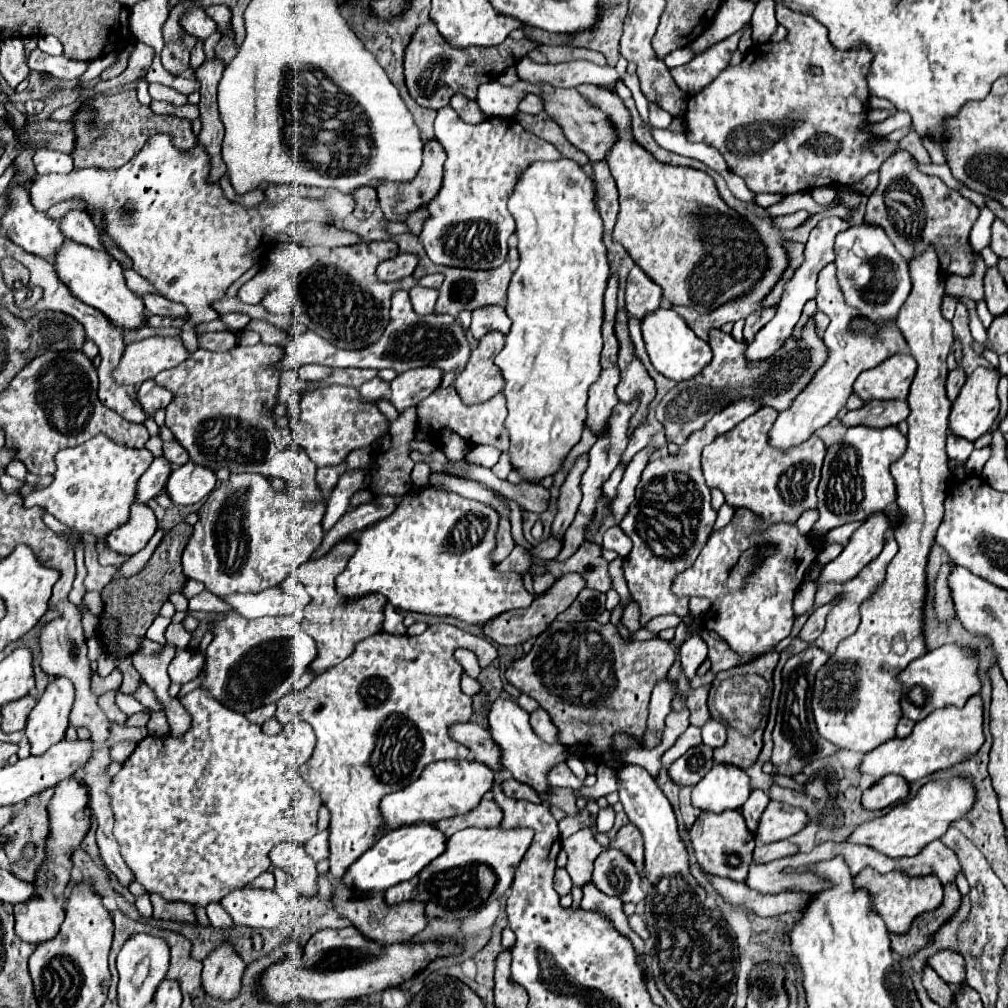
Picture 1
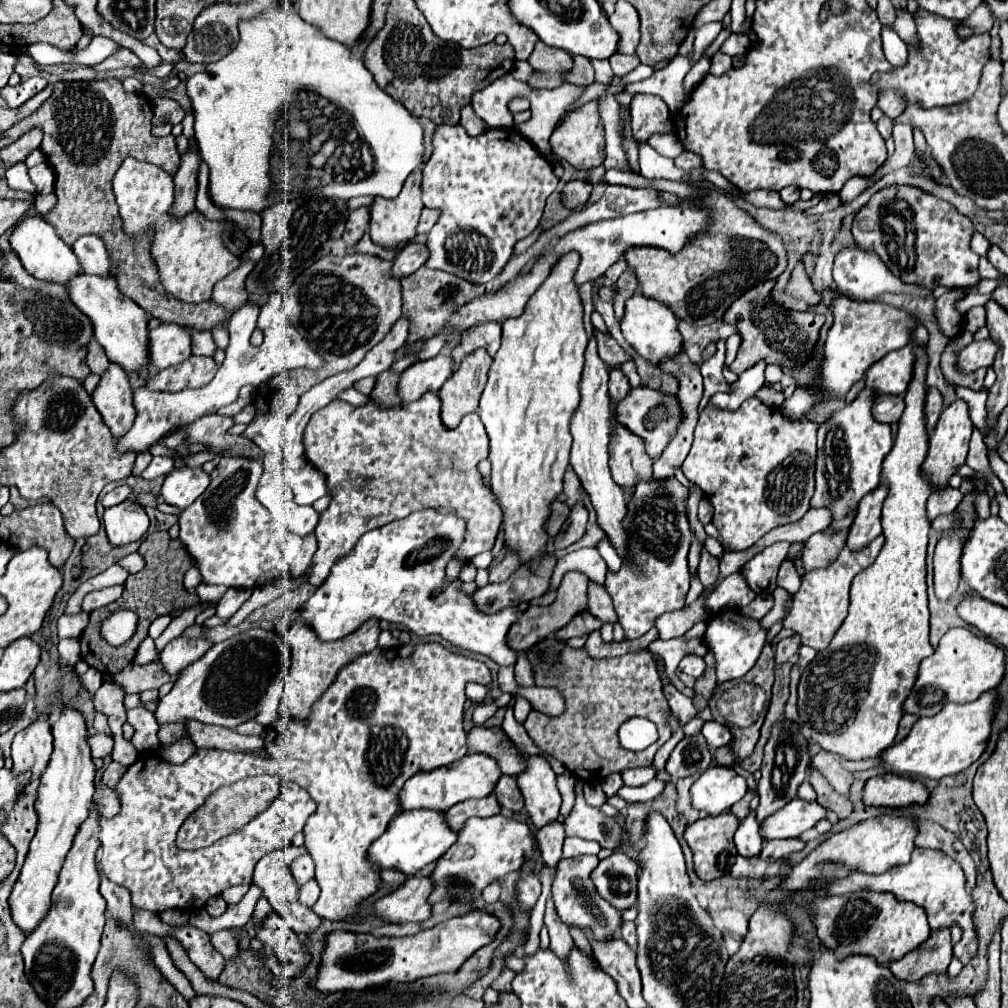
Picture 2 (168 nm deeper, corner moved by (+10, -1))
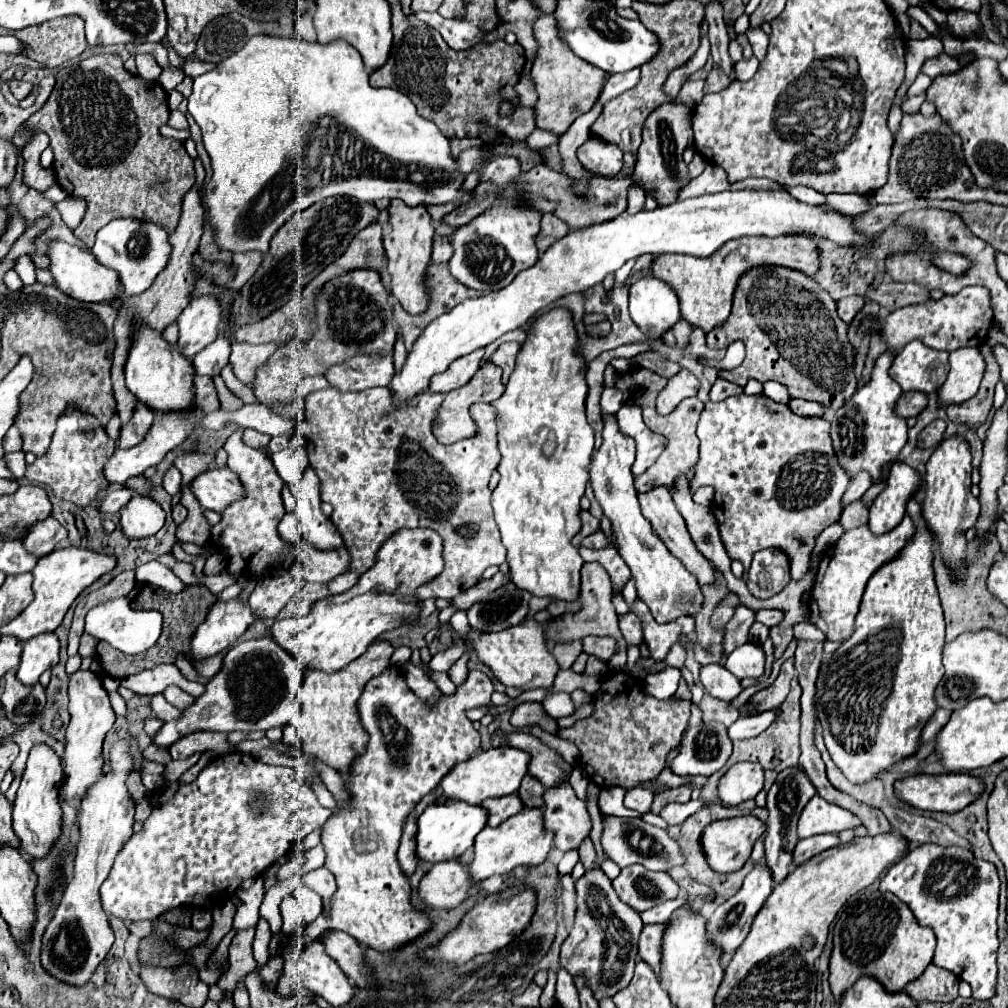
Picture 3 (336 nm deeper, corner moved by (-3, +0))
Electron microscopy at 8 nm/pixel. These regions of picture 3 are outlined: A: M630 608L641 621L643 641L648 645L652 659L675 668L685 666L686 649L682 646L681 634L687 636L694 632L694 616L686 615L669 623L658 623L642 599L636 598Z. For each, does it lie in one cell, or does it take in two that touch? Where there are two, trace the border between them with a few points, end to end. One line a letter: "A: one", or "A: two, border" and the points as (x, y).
A: two, border (680, 641), (675, 642), (669, 648), (661, 662)

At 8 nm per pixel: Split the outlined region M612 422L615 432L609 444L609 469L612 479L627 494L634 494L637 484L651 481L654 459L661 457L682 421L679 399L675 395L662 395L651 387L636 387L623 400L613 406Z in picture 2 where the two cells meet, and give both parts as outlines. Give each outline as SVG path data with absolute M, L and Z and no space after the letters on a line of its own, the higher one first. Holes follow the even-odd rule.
M641 386L629 390L627 396L613 406L613 413L619 424L643 440L645 453L651 459L661 457L663 450L682 421L682 411L679 408L677 396L662 395L659 390L652 390L651 387Z
M612 417L615 432L609 444L609 469L612 479L627 494L634 494L637 484L651 481L654 459L645 453L643 440L626 430Z

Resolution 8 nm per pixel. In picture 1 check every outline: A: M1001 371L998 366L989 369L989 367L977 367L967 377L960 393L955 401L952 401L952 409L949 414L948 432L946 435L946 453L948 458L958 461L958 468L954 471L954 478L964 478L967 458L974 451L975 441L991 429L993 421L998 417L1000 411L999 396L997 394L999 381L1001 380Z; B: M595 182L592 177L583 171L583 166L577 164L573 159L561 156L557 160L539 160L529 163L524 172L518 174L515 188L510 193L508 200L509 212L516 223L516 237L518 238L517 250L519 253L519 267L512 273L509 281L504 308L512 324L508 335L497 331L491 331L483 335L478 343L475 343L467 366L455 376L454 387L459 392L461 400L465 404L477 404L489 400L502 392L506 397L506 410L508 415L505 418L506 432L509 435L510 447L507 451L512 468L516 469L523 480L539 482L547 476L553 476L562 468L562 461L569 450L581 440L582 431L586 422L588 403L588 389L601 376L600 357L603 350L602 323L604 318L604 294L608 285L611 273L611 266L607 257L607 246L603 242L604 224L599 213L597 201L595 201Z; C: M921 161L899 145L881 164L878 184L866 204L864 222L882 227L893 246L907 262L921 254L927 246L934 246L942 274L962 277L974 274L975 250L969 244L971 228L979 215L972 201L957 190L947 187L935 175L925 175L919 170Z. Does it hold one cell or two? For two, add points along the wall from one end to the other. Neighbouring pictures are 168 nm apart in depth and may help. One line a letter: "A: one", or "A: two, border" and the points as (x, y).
A: two, border (948, 430), (964, 436), (973, 442)
B: two, border (506, 335), (504, 345), (494, 356), (494, 362), (504, 379), (502, 391)
C: one

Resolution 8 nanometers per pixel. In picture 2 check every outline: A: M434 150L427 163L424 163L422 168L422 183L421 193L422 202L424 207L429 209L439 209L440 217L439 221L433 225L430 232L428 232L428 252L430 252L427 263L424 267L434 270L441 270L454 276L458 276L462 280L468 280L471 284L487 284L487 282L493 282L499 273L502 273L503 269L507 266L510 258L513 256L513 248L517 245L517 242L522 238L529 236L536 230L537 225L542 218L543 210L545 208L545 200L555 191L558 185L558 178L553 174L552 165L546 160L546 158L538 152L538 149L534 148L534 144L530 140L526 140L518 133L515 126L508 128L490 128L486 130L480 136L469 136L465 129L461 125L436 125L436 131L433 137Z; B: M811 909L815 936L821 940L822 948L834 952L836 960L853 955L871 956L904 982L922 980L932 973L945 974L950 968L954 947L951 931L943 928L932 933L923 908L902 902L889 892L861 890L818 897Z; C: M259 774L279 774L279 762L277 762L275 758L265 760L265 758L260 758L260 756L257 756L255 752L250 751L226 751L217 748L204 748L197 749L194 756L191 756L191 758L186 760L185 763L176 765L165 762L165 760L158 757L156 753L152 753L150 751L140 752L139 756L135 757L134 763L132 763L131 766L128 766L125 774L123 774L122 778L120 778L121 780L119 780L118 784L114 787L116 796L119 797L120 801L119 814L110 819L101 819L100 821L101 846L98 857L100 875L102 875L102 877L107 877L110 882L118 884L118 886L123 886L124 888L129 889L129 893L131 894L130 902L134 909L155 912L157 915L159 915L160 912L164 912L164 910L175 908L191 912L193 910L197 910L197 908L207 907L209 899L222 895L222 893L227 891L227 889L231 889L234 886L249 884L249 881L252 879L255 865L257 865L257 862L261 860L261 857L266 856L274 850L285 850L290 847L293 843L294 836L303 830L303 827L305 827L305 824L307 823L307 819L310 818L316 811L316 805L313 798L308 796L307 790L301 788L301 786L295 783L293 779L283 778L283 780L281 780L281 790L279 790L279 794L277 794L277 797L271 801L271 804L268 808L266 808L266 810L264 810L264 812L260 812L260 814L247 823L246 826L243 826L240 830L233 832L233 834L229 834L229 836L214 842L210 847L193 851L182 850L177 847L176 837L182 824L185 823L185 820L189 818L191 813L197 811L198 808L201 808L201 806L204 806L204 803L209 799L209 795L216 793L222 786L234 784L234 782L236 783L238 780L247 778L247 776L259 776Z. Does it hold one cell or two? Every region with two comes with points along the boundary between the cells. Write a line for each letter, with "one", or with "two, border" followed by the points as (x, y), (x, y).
A: one
B: two, border (931, 932), (922, 943), (898, 960), (893, 960), (887, 965)
C: one

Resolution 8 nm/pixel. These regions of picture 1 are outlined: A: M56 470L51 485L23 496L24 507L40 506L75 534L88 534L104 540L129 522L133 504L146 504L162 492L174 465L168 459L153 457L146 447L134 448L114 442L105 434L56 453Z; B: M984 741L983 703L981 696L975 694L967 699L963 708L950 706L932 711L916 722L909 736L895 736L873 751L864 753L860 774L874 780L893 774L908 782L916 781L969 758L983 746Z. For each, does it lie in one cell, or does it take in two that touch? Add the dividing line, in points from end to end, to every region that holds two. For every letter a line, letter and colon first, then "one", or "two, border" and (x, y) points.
A: two, border (154, 458), (136, 482), (136, 501)
B: one

